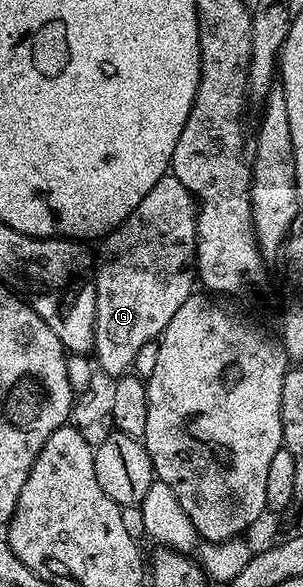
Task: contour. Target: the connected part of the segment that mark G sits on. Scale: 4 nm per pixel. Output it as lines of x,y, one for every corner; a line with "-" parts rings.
165,175
150,187
146,199
134,207
130,216
103,238
104,246
100,257
95,258
95,280
97,291
96,347
94,361
99,372
109,373
112,379
119,379
129,372
136,356
163,333
166,323
174,319
178,307
191,297
196,276
196,204
195,197
178,179

